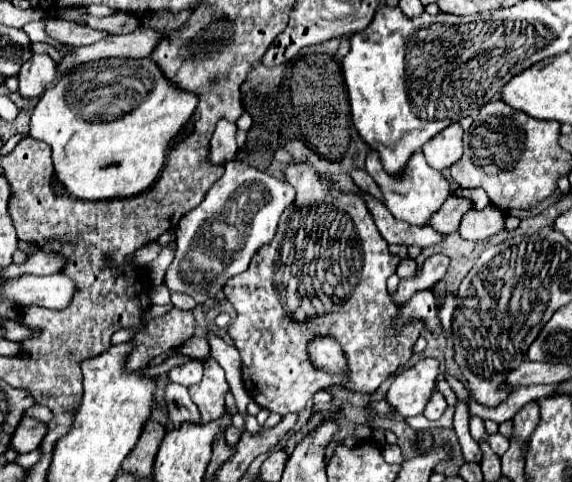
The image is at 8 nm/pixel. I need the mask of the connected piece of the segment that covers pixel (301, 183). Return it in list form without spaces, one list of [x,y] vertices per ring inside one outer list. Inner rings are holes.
[[[291,164],[287,170],[287,182],[291,186],[295,186],[297,190],[297,200],[295,204],[291,204],[281,220],[279,220],[279,228],[277,228],[277,234],[275,238],[271,240],[271,244],[263,246],[251,260],[249,268],[237,276],[233,276],[231,280],[227,280],[227,284],[223,286],[223,292],[227,296],[227,300],[233,304],[235,312],[237,312],[237,318],[229,324],[227,328],[227,334],[231,336],[233,340],[233,346],[239,350],[241,354],[241,372],[243,372],[243,384],[245,384],[245,390],[249,392],[249,396],[261,406],[261,408],[267,408],[269,412],[277,412],[277,414],[289,414],[289,412],[299,412],[307,406],[307,402],[313,400],[313,394],[319,392],[319,390],[325,390],[325,388],[345,388],[349,392],[373,392],[377,390],[391,374],[395,374],[403,364],[407,364],[407,360],[413,356],[413,346],[417,342],[417,338],[421,336],[421,330],[423,330],[423,324],[421,322],[407,322],[405,326],[401,326],[399,330],[395,328],[395,320],[397,320],[397,314],[399,314],[399,306],[393,304],[393,298],[389,296],[387,292],[387,278],[393,276],[397,272],[397,266],[399,266],[399,258],[393,256],[389,252],[389,244],[387,240],[379,234],[365,202],[357,196],[351,196],[351,194],[341,194],[337,190],[331,190],[327,186],[323,186],[319,182],[319,174],[307,166],[307,164]],[[317,336],[329,336],[331,340],[337,340],[341,344],[341,350],[345,352],[345,360],[347,360],[347,376],[333,376],[329,372],[321,372],[321,368],[317,368],[311,360],[309,360],[309,344],[317,338]]]

